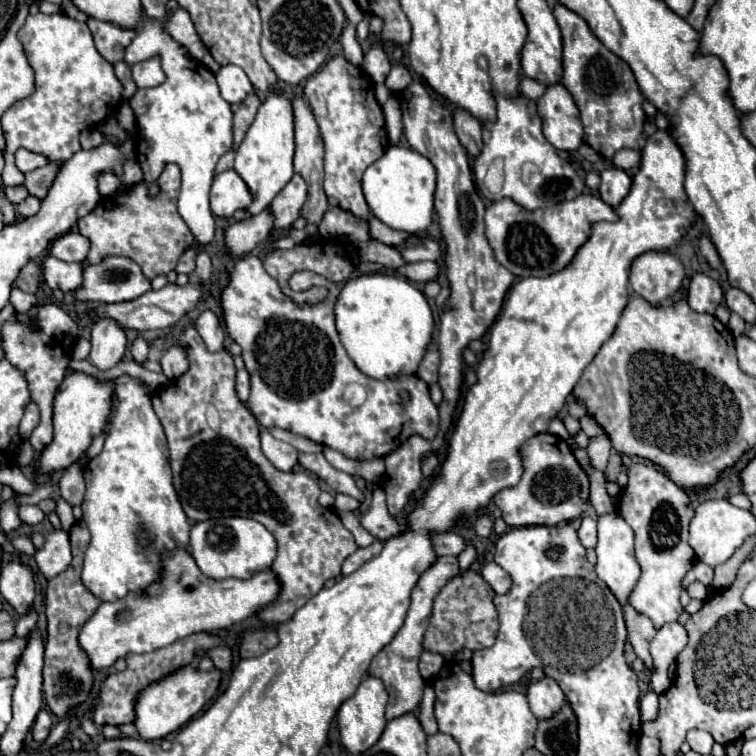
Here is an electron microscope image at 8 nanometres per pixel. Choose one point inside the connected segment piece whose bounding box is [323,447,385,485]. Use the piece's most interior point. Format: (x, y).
(372, 471)

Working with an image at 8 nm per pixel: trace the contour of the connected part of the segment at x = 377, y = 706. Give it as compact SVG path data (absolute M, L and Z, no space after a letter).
M369 675L359 683L355 695L351 699L347 699L341 707L339 707L339 713L337 713L337 725L339 725L339 733L341 733L341 743L345 745L345 749L351 753L351 755L359 755L363 751L367 751L369 747L373 747L381 733L383 733L383 727L387 723L385 719L385 705L387 705L387 691L381 683L381 679L375 679Z

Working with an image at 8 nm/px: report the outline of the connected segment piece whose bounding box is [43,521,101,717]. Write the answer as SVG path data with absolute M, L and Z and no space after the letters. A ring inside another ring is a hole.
M77 521L71 531L71 549L73 549L73 561L71 565L49 579L47 583L47 601L45 601L45 613L47 613L47 645L45 645L45 667L43 667L43 693L49 709L65 717L67 711L79 703L83 703L89 695L91 683L93 683L93 671L89 667L87 655L81 651L77 643L77 635L85 621L91 619L91 615L97 611L101 601L83 587L81 583L81 565L83 565L83 553L89 545L89 529L83 521Z

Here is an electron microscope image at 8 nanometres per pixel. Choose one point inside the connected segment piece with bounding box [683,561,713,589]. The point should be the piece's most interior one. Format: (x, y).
(700, 572)

